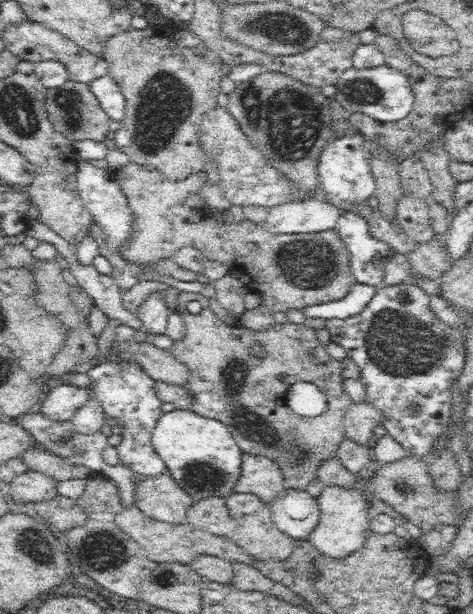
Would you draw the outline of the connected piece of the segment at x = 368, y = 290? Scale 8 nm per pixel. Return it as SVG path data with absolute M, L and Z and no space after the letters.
M356 283L351 292L341 300L324 304L312 304L300 309L306 318L344 318L362 312L374 296L376 288L369 284Z

